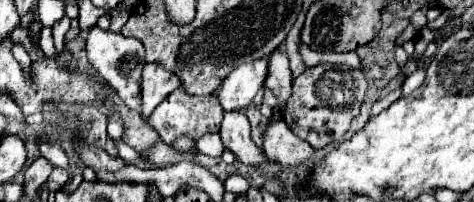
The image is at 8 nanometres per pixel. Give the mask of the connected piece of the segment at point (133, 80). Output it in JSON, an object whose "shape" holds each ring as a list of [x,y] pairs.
{"shape":[[[98,26],[90,28],[86,38],[86,52],[88,62],[94,66],[94,70],[104,78],[116,94],[124,100],[124,104],[136,112],[140,112],[140,74],[144,68],[144,46],[136,38],[126,38],[122,34],[114,34],[110,30],[100,30]]]}

